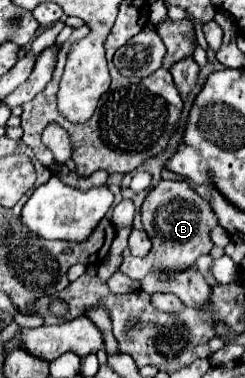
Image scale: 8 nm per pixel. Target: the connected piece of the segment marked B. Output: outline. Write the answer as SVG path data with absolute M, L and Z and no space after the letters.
M160 181L142 203L142 227L152 239L152 249L146 257L124 257L120 269L130 279L142 279L148 273L188 271L200 255L208 255L214 247L210 231L216 227L216 213L190 187L188 181Z

